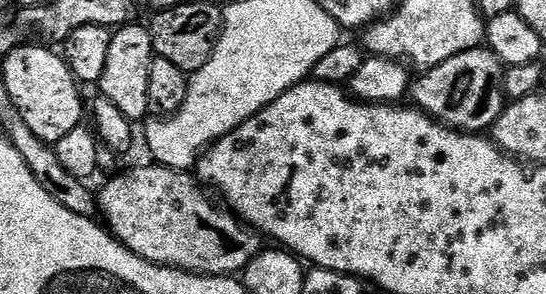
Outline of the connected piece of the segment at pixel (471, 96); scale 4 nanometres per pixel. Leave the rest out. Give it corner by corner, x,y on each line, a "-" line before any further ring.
481,47
462,51
446,59
446,63
423,70
419,74
421,77
411,82
411,104
452,129
474,134
488,131
506,104
506,96
501,89
501,74
500,60
492,54
491,49

